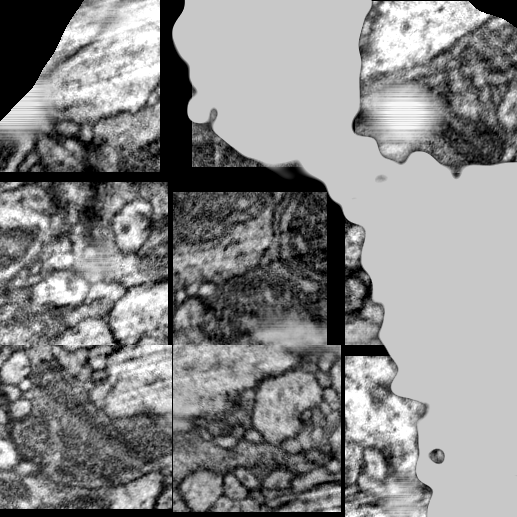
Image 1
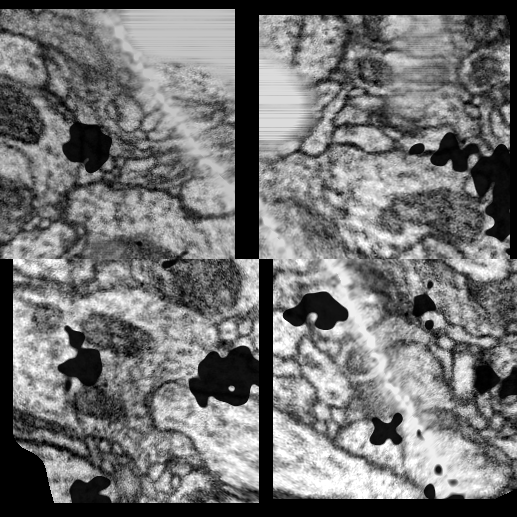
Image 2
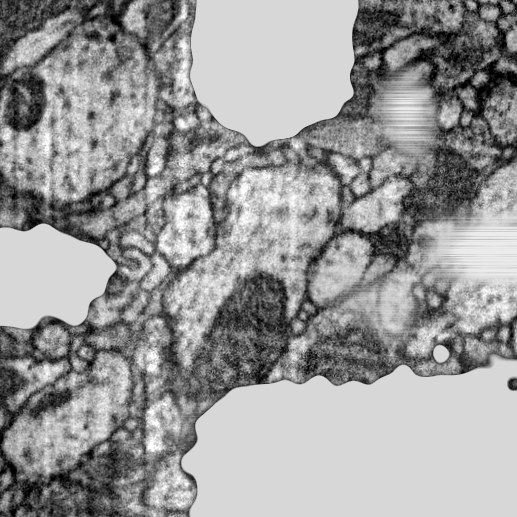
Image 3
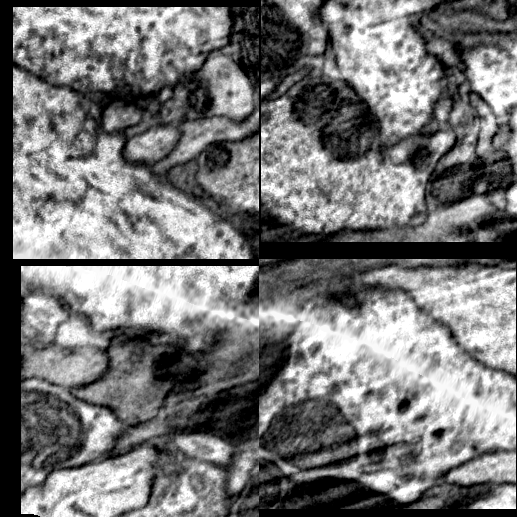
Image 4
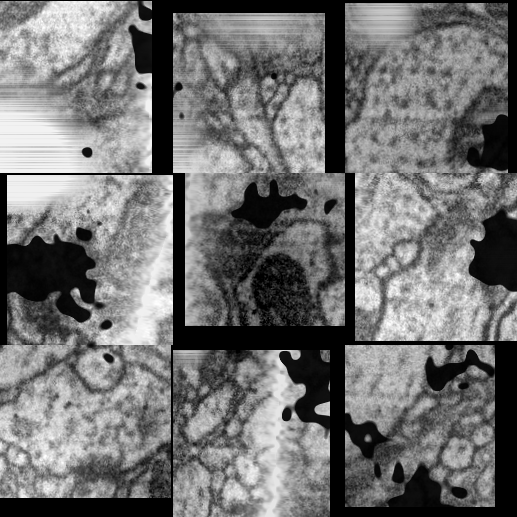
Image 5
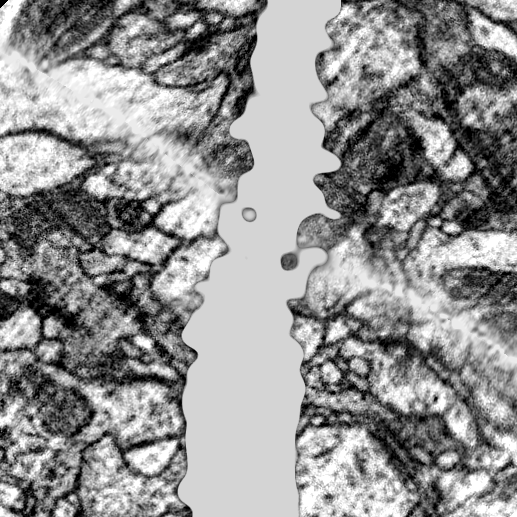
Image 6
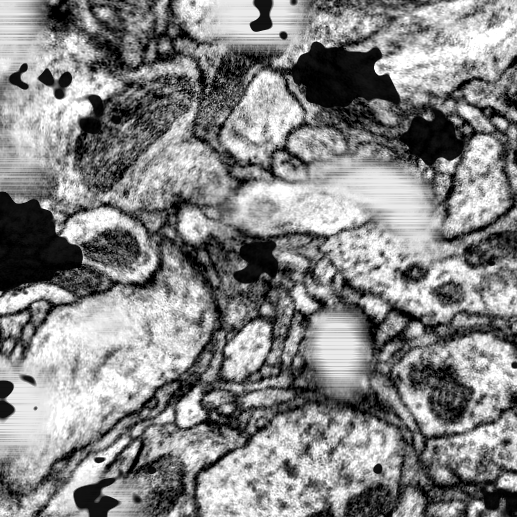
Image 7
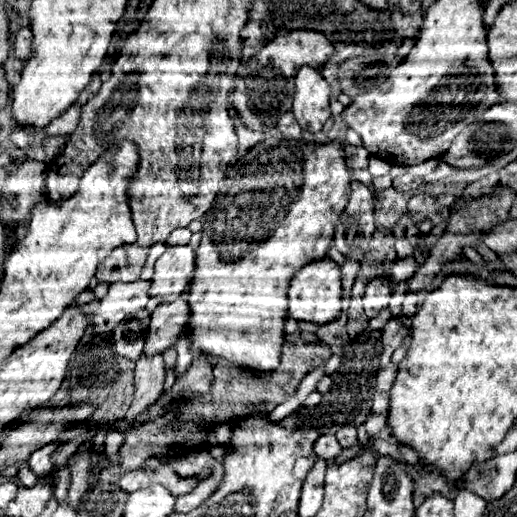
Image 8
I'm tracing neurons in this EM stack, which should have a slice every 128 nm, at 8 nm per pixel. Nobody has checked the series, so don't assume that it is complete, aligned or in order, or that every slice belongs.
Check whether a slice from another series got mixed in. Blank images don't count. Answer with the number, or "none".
4

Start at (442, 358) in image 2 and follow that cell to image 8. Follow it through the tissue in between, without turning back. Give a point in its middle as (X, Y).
(40, 461)

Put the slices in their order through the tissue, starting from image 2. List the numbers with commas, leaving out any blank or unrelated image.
2, 8, 6, 3, 1, 5, 7

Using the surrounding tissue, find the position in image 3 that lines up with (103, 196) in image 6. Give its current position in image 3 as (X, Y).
(414, 241)

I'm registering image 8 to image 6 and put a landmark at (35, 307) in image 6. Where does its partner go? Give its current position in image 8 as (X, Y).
(128, 488)

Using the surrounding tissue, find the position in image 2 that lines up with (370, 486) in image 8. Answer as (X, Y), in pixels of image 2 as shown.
(401, 94)

